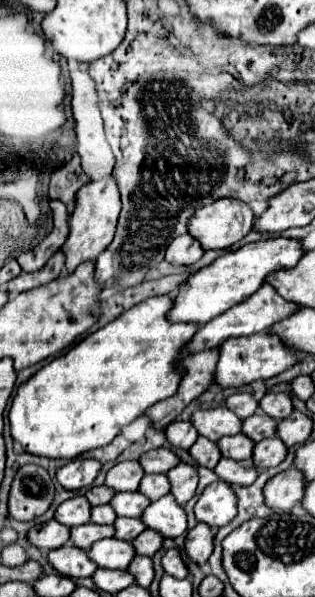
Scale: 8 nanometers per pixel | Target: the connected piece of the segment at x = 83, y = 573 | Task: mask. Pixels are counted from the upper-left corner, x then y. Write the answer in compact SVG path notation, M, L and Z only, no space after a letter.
M66 543L58 549L48 551L50 565L64 577L90 577L96 571L96 563L92 563L86 551Z

